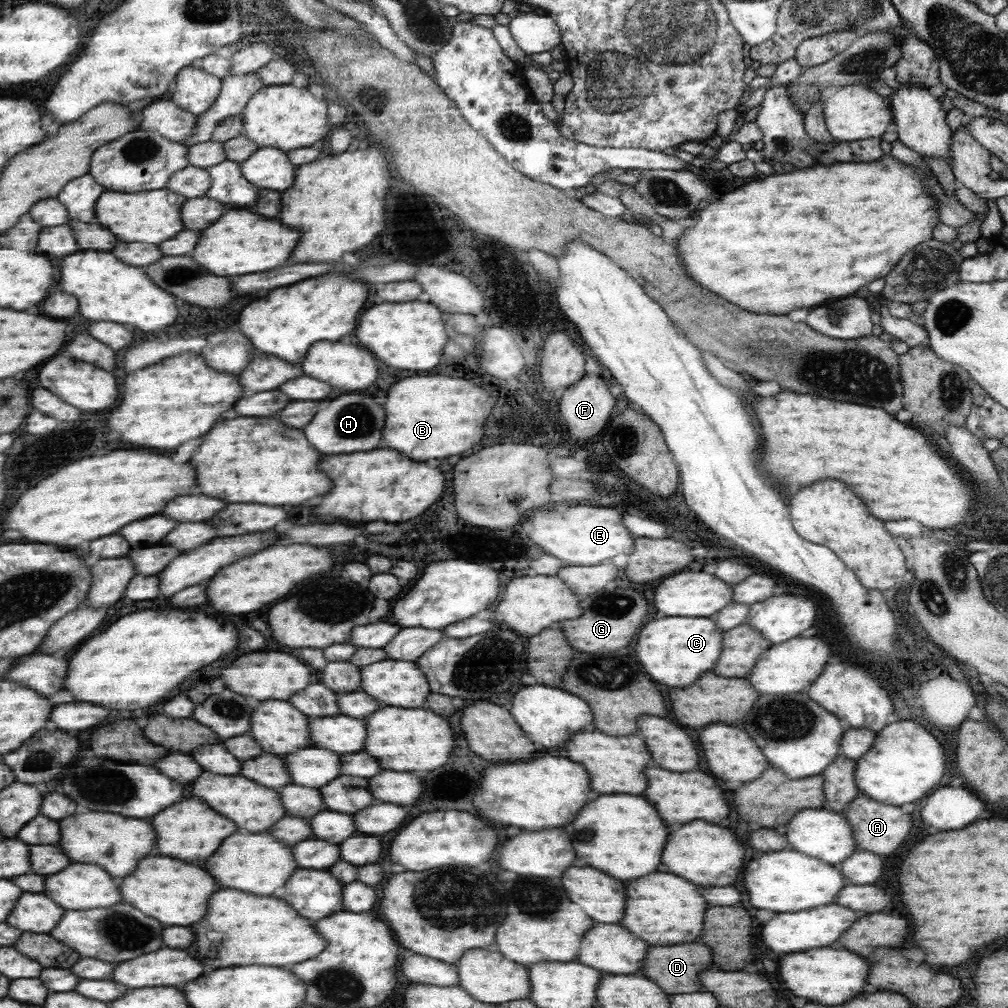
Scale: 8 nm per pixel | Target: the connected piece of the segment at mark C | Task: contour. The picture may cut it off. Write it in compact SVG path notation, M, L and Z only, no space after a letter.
M666 616L652 620L636 640L636 656L652 680L672 688L684 688L714 668L722 652L723 631L711 617Z

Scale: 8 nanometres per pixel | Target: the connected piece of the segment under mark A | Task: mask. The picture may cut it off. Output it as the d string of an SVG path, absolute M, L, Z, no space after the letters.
M864 794L858 795L842 814L852 825L856 840L860 840L860 848L870 850L874 854L894 854L904 844L914 824L912 816L906 814L902 808L881 803Z

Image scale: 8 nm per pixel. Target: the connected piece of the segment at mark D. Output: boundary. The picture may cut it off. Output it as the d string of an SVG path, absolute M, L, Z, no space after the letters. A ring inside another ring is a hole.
M678 944L678 946L652 946L648 948L648 960L644 960L644 976L650 980L656 980L660 988L668 994L690 994L690 992L702 991L700 972L711 969L710 964L714 957L712 950L704 944ZM708 964L708 966L706 966Z

